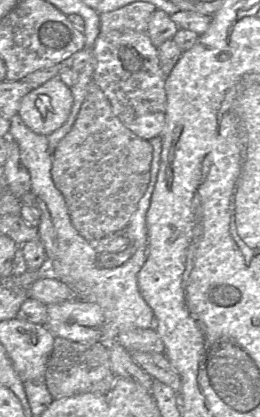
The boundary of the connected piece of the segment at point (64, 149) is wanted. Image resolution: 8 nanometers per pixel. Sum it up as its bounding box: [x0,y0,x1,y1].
[51,80,152,242]

